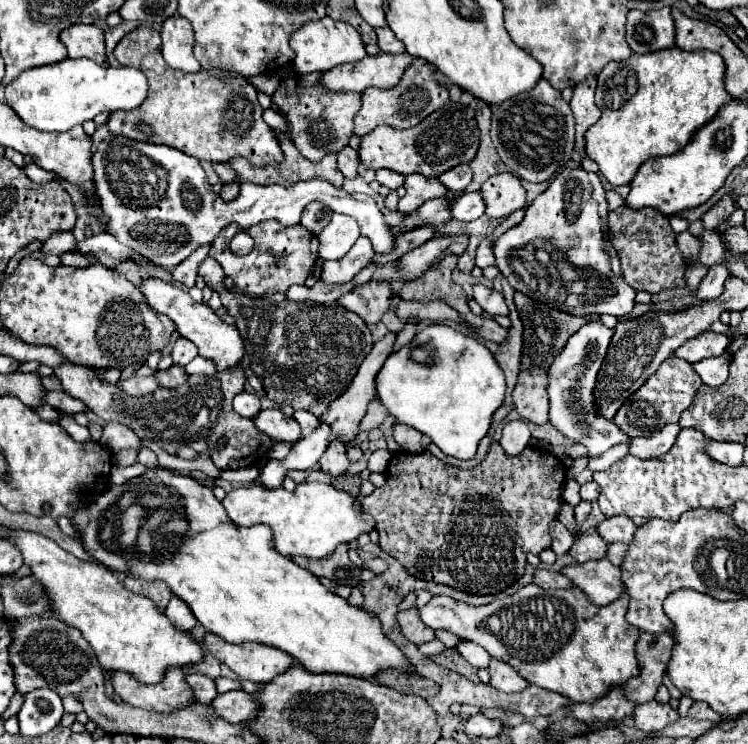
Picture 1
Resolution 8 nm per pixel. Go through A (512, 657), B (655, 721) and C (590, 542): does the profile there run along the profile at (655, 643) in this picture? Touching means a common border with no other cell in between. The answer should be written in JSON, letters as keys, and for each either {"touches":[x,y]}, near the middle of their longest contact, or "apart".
{"A":{"touches":[636,659]},"B":{"touches":[645,701]},"C":"apart"}

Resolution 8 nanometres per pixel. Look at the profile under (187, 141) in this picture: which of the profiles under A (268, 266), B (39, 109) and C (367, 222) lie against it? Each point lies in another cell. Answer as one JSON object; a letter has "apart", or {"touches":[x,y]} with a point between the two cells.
{"A":"apart","B":{"touches":[147,87]},"C":{"touches":[157,143]}}

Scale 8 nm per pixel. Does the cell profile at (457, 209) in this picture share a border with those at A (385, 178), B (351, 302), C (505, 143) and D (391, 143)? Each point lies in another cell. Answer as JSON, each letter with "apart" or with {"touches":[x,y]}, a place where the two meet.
{"A":"apart","B":"apart","C":"apart","D":"apart"}

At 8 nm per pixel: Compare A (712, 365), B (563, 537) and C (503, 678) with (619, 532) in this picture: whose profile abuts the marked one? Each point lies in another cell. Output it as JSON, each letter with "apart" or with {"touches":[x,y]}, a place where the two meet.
{"A":"apart","B":"apart","C":"apart"}

